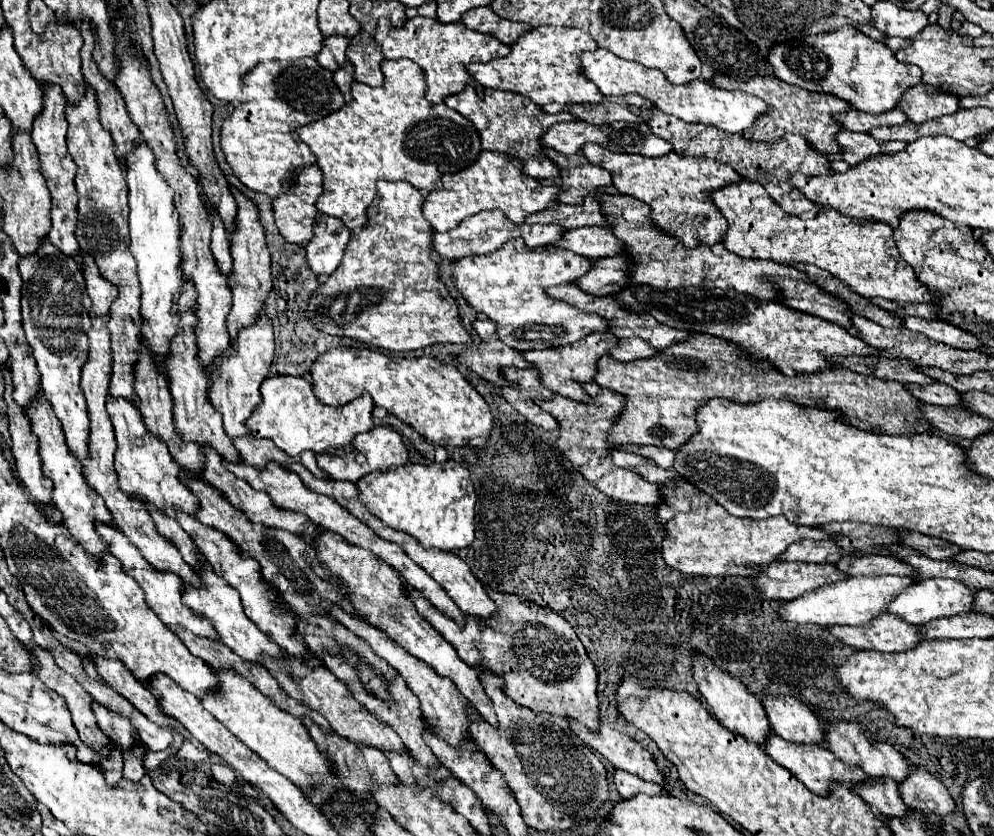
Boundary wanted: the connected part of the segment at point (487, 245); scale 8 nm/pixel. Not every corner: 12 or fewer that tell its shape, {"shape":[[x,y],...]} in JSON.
{"shape":[[480,211],[458,227],[434,233],[432,249],[444,259],[486,255],[520,225],[504,213]]}

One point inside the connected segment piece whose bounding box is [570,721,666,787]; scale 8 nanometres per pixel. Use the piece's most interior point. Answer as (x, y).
(624, 753)

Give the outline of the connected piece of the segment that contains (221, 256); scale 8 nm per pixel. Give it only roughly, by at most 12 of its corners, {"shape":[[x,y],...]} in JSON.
{"shape":[[212,221],[212,253],[218,269],[232,271],[230,241],[222,221]]}

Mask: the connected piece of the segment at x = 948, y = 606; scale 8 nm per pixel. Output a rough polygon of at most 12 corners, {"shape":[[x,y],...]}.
{"shape":[[948,579],[920,581],[888,613],[922,625],[972,609],[974,589]]}

